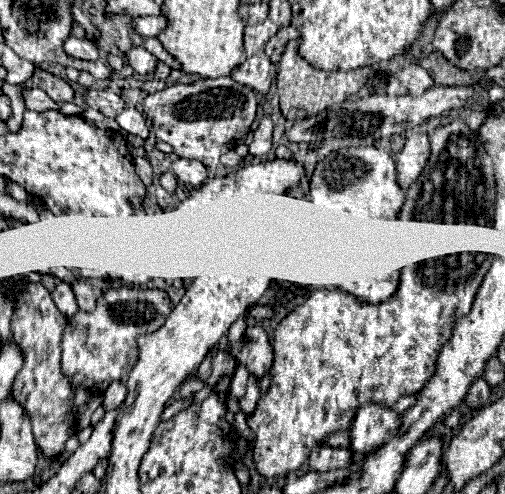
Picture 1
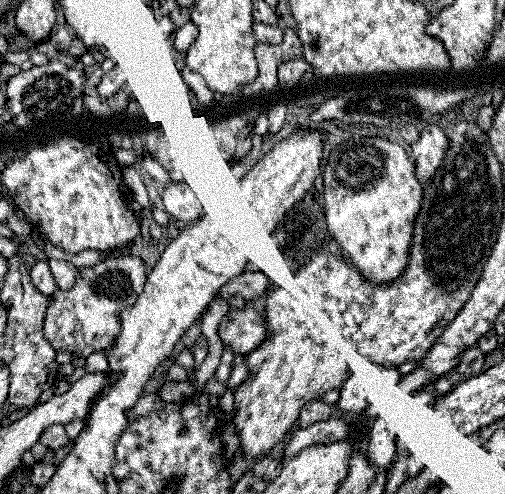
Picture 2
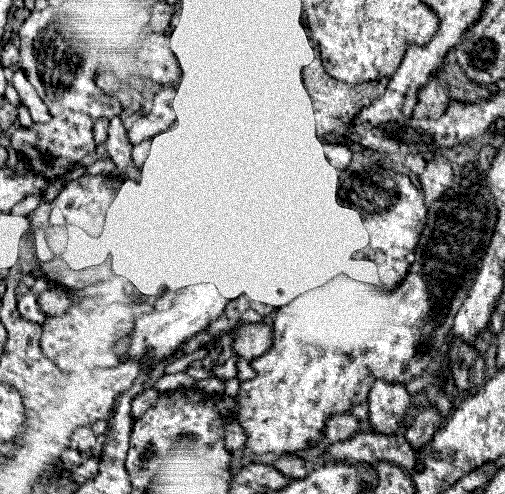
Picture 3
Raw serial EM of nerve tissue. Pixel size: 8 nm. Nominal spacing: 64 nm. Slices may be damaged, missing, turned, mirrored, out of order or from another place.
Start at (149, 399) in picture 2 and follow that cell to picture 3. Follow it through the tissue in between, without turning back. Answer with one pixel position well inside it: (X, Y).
(145, 402)

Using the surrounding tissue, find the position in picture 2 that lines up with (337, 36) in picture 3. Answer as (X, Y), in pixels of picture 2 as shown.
(331, 64)

